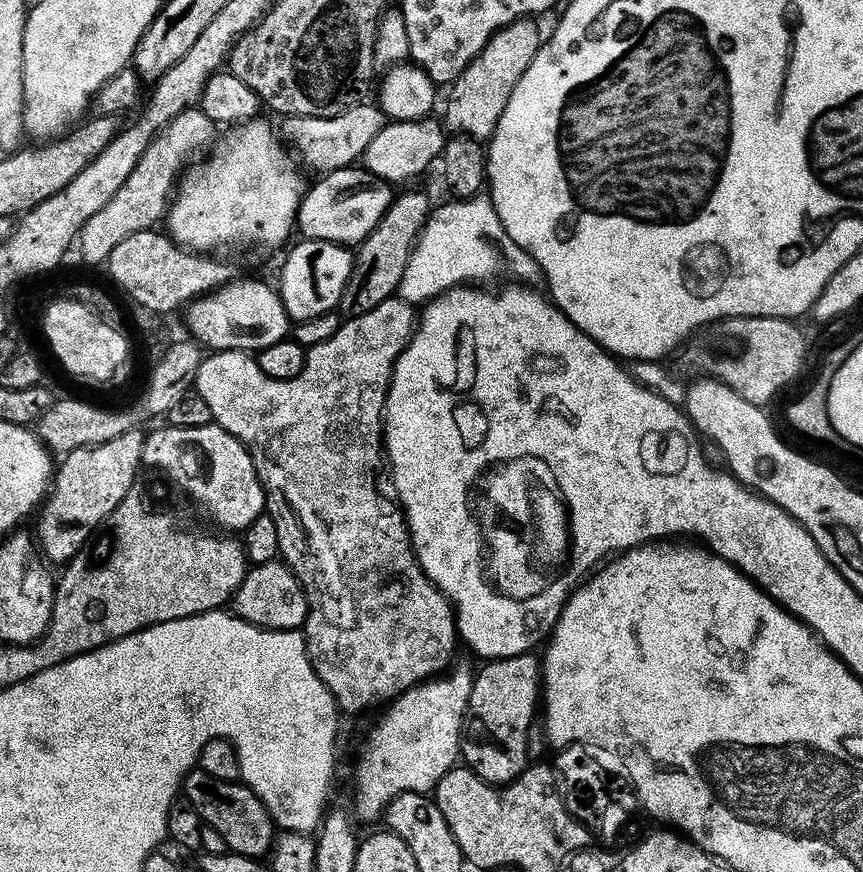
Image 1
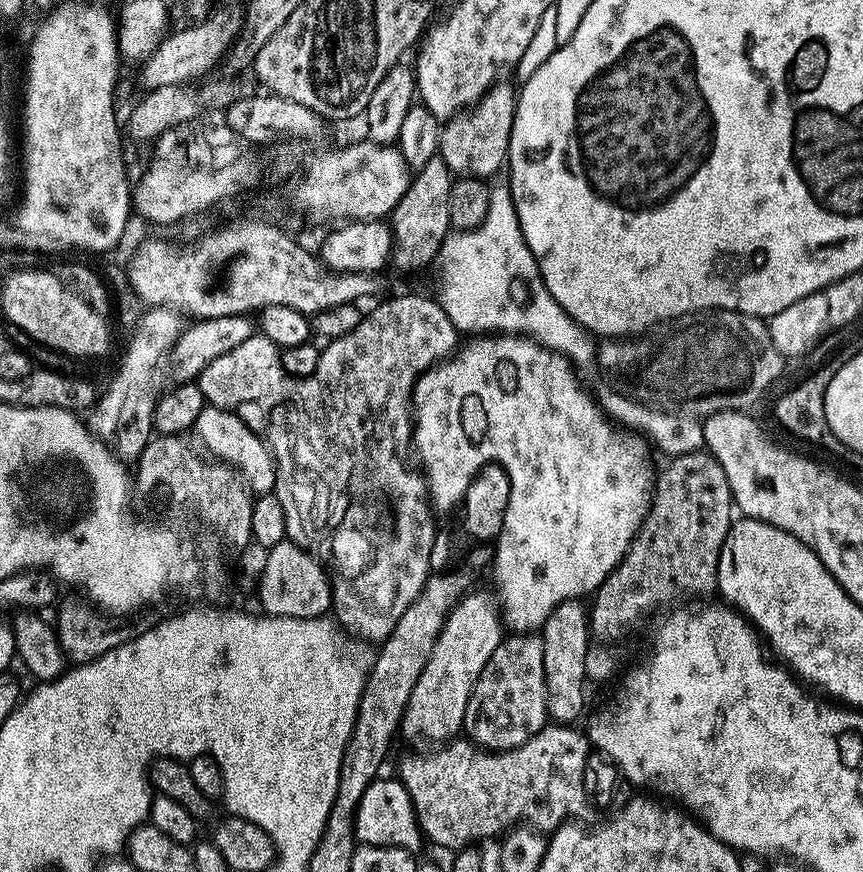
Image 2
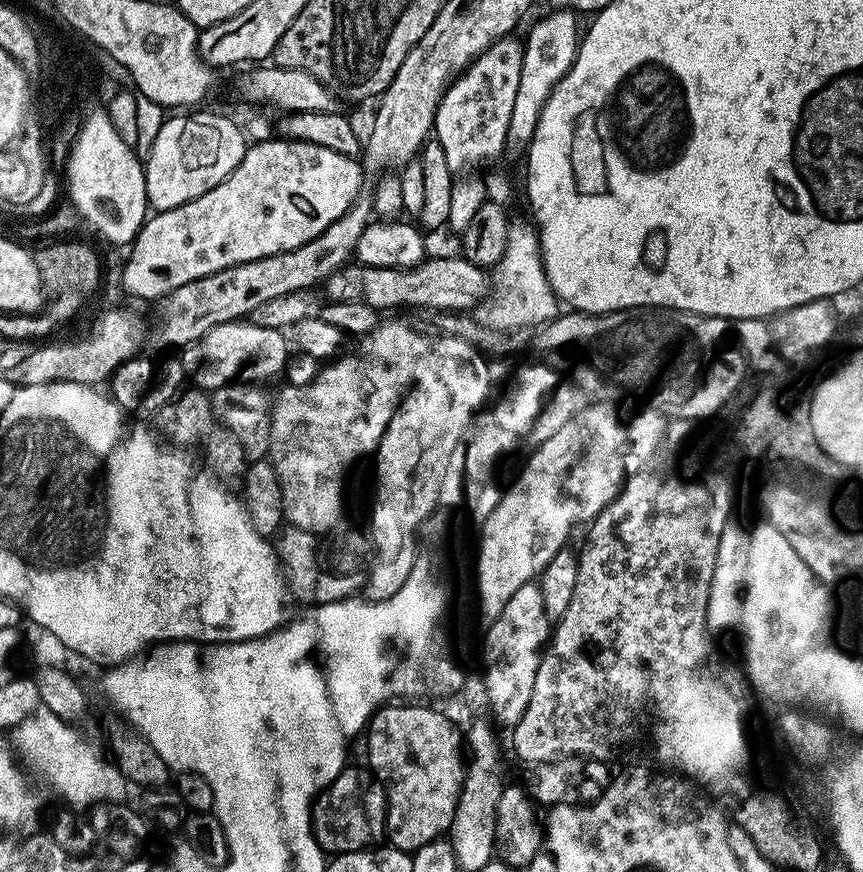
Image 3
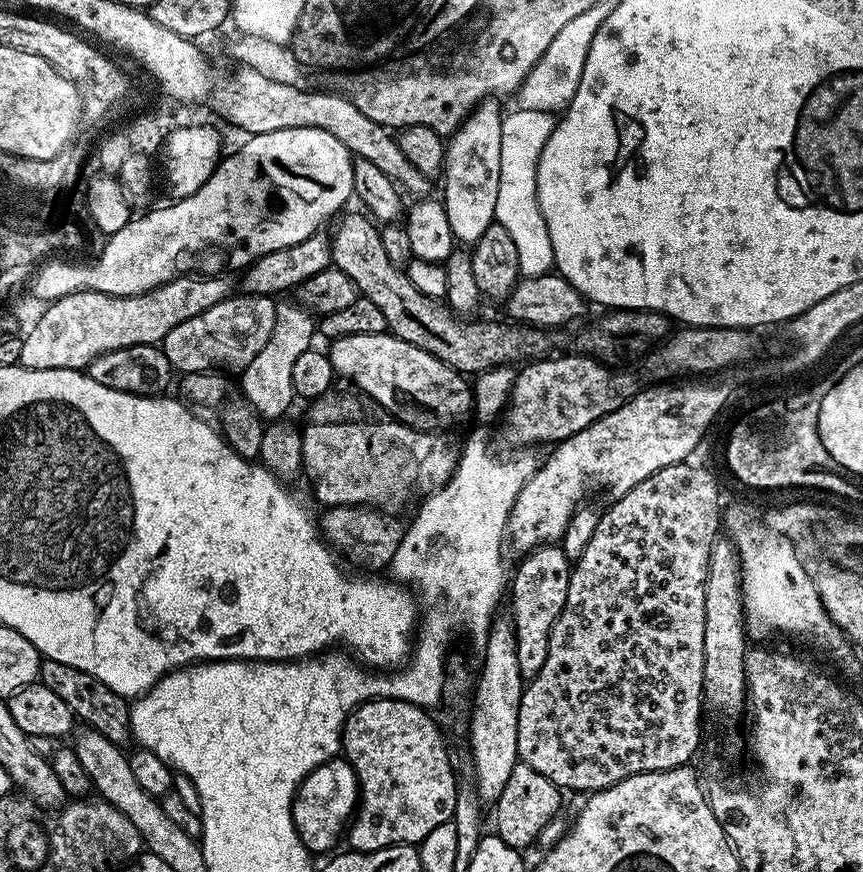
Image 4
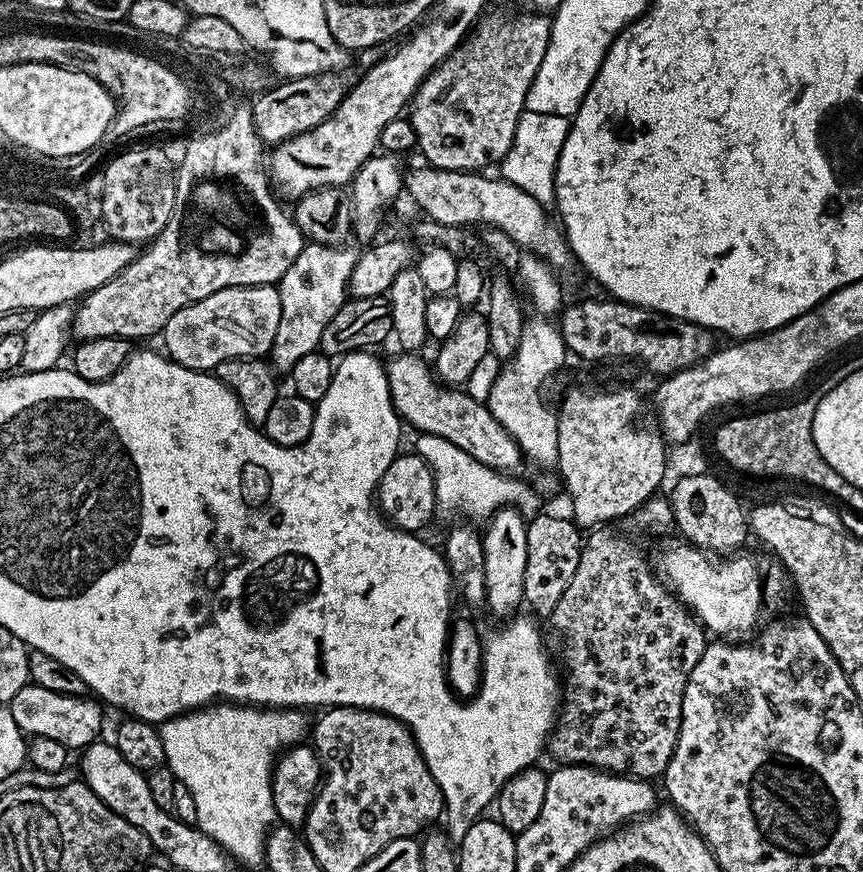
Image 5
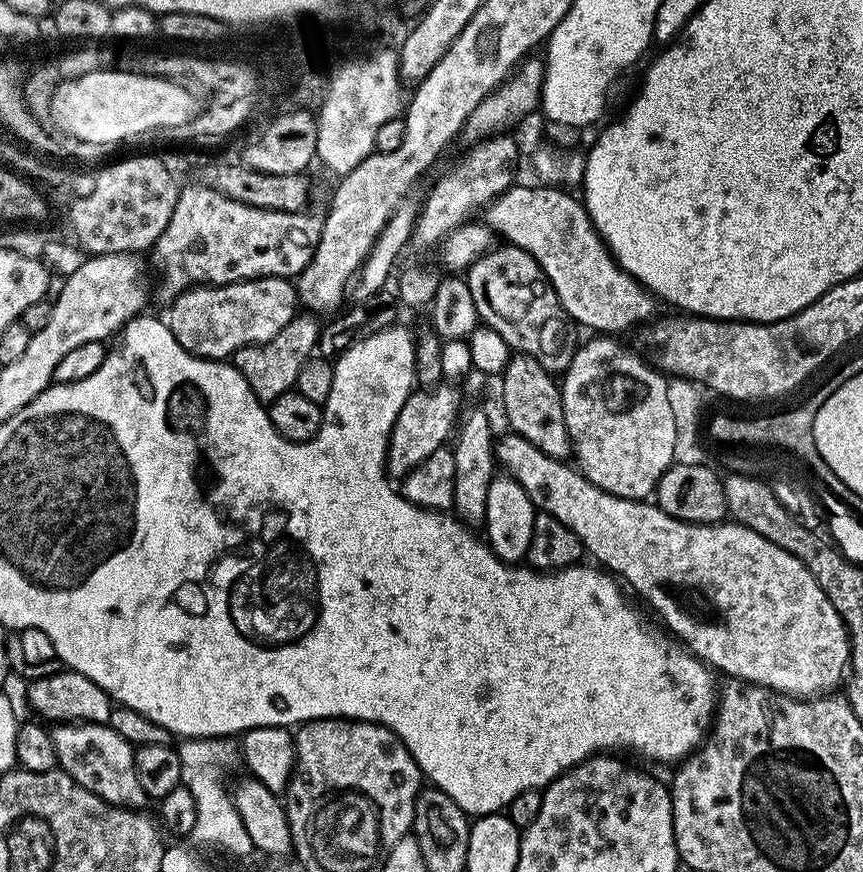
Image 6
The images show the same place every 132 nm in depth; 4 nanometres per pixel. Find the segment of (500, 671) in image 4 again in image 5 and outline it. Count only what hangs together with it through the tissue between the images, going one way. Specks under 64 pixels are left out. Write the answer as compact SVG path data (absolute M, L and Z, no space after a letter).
M509 506L499 508L487 521L486 527L482 532L486 558L486 608L496 616L508 618L519 609L516 607L524 604L528 520L520 513L519 508Z

